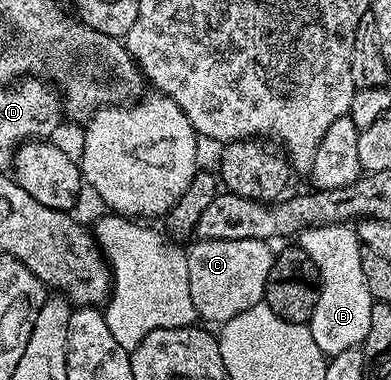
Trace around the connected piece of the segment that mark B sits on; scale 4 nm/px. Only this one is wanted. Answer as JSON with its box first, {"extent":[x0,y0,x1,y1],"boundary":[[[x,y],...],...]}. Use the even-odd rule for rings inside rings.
{"extent":[297,223,373,355],"boundary":[[[315,223],[298,234],[297,244],[319,269],[319,298],[309,322],[317,347],[321,347],[324,355],[334,355],[362,346],[369,335],[373,298],[365,279],[365,271],[361,267],[364,246],[358,232],[347,223]]]}

